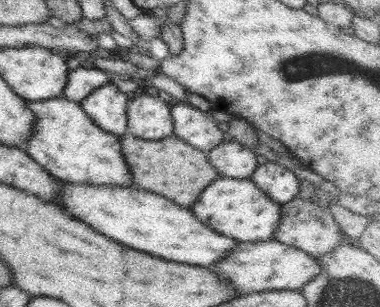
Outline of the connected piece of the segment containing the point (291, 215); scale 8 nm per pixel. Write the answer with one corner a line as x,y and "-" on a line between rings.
299,197
281,205
281,222
279,222
279,228
271,239
277,239
285,245
307,251
315,257
321,253
331,252
339,244
352,243
341,232
341,227
338,226
329,209
315,203
315,201
307,201

